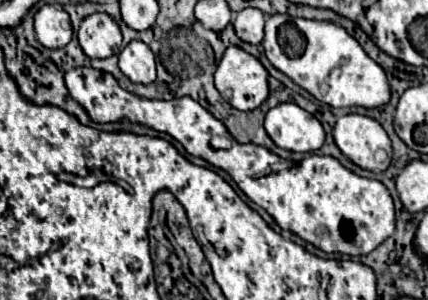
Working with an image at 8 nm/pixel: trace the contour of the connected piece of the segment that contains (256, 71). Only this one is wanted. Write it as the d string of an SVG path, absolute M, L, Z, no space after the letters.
M240 47L226 49L214 79L220 95L238 111L252 111L268 99L268 71Z

